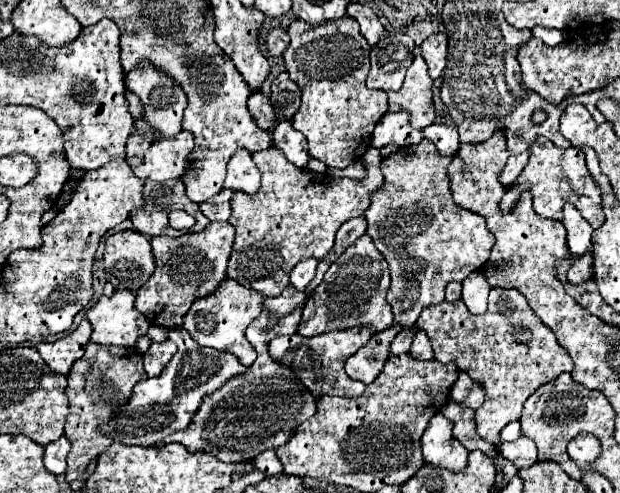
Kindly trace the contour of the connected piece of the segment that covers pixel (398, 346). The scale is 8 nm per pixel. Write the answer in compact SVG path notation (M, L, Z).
M410 328L410 330L400 330L398 336L394 338L392 342L392 350L390 350L390 356L396 356L400 352L408 352L410 350L410 344L412 344L412 338L416 334L416 328Z

